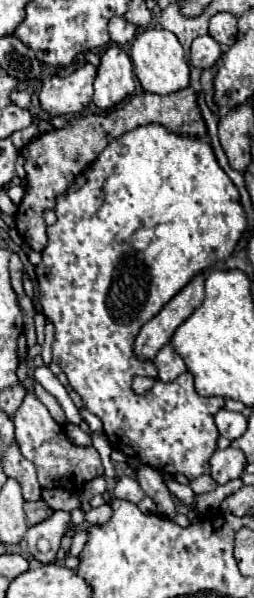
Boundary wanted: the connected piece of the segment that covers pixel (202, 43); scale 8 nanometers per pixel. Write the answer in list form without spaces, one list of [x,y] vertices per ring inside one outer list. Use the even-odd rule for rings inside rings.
[[[202,35],[202,37],[196,37],[194,39],[192,49],[190,49],[190,55],[188,55],[188,61],[194,67],[210,69],[218,61],[220,55],[222,55],[220,45],[210,35]]]

